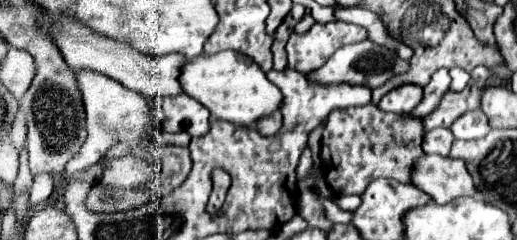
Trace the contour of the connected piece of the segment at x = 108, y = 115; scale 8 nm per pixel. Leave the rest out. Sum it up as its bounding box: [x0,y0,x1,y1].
[66,71,156,183]

